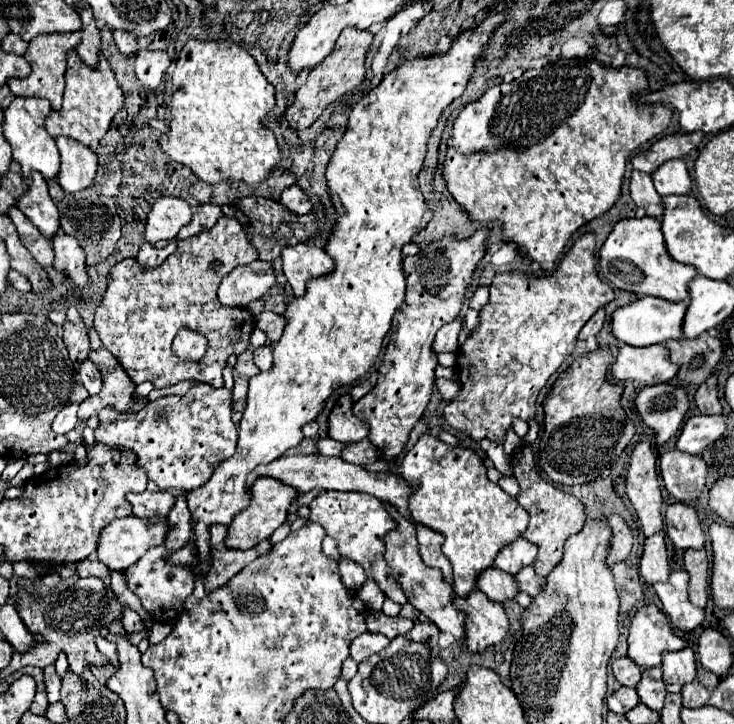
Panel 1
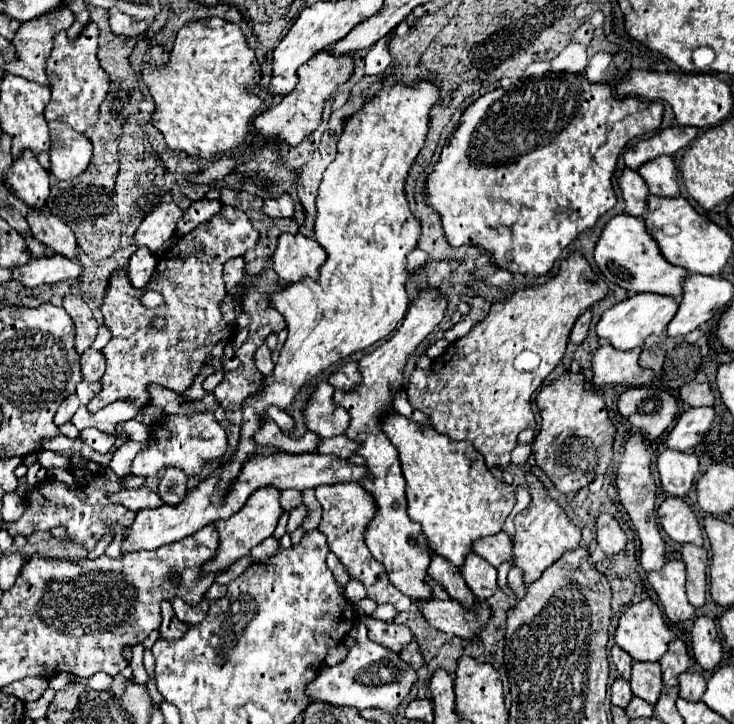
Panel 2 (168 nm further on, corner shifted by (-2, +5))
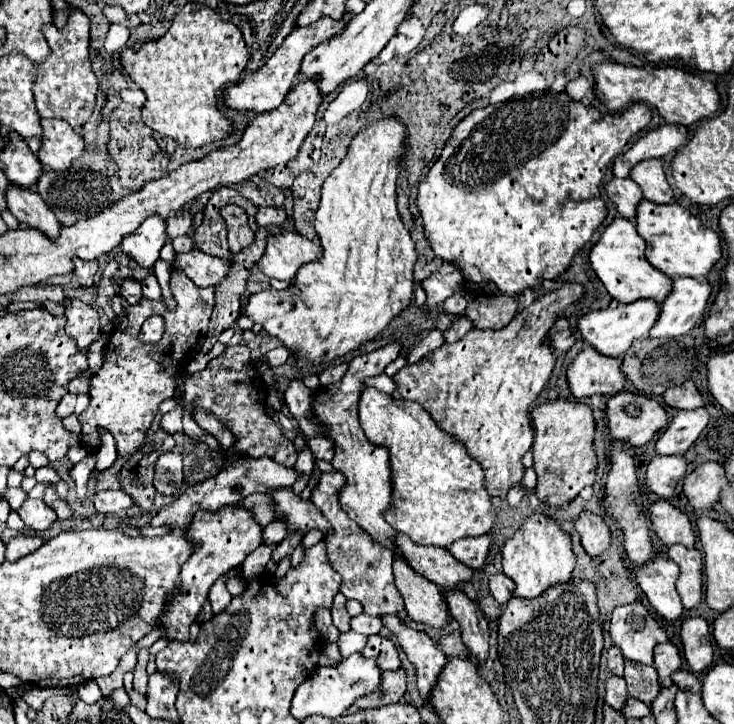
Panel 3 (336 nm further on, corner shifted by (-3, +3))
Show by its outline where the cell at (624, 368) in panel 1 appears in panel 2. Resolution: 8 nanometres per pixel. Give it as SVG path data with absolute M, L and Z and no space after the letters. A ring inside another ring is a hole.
M599 343L597 351L591 359L591 383L595 387L603 385L625 385L625 387L643 387L651 383L655 377L653 371L639 367L637 359L641 355L641 349L631 351L617 351L613 347L607 347L607 343Z

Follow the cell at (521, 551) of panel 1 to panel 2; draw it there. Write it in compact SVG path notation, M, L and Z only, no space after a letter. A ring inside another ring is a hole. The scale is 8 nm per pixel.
M503 531L487 539L477 539L477 543L471 545L471 551L475 551L475 555L481 555L493 567L499 567L503 561L511 561L511 549L513 549L513 543Z

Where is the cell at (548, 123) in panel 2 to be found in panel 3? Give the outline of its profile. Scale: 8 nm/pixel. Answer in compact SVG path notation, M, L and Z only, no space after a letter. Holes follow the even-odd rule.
M550 89L532 93L532 95L524 95L524 97L514 97L504 103L488 105L482 109L474 109L452 131L452 137L448 139L442 155L438 157L438 161L432 165L432 169L428 171L428 175L424 177L424 181L418 187L416 205L422 213L426 237L430 241L434 253L438 257L442 257L444 261L456 263L462 269L466 283L478 285L482 281L492 281L506 295L522 293L526 287L538 287L544 279L556 279L562 271L566 271L570 267L572 257L584 247L584 243L592 237L592 233L600 227L600 223L604 221L604 217L608 213L606 203L600 197L600 183L606 175L608 165L622 151L622 147L626 145L626 141L630 141L632 135L646 129L650 119L652 119L652 111L644 103L634 103L616 115L606 115L606 113L600 113L598 109L594 109L592 105L584 105L582 101L570 99L566 91L554 93Z

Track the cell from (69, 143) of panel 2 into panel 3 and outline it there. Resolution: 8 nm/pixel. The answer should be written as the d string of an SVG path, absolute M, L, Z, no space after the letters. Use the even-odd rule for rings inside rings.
M42 119L42 129L44 137L38 159L56 173L66 171L84 153L84 139L60 119Z

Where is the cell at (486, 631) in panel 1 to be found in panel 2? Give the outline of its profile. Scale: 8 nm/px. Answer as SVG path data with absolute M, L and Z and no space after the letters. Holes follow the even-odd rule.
M427 577L427 585L431 587L431 597L427 601L419 601L417 607L427 619L427 623L447 635L459 635L463 639L471 639L477 635L483 625L489 621L489 607L475 603L469 611L465 607L459 607L457 601L453 601L447 591L431 581Z

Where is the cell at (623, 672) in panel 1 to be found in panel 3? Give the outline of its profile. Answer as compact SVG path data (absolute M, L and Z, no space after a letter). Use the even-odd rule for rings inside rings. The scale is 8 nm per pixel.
M614 645L608 649L608 669L614 673L614 675L624 675L624 655L622 651Z

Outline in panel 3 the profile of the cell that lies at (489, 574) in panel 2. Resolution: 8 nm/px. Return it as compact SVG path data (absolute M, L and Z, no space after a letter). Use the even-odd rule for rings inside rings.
M398 533L398 537L396 537L396 545L400 545L404 559L418 573L432 579L440 587L464 585L464 583L472 581L472 577L476 573L468 565L456 561L456 557L452 557L452 553L448 553L448 549L416 545L416 543L408 541L408 537L404 537L402 533Z

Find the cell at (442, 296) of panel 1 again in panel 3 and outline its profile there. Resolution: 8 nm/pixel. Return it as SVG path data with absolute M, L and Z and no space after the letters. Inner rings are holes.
M392 341L372 353L358 355L350 361L346 375L336 383L328 387L320 387L314 395L314 417L320 423L328 425L328 437L336 443L336 455L332 459L332 465L346 475L346 487L340 491L340 505L348 513L352 521L356 521L374 541L378 541L382 547L390 549L394 559L404 559L402 551L394 543L396 529L388 525L384 519L386 511L392 509L394 493L392 493L392 469L390 469L390 453L382 445L374 445L368 441L368 437L362 433L358 423L358 403L360 393L366 387L368 377L380 375L388 363L392 363L400 355L402 343Z

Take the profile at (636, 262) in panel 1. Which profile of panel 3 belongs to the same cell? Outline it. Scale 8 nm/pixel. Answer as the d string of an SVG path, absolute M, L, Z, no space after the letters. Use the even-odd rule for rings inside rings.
M620 215L602 231L598 243L592 247L590 265L610 297L620 303L632 303L638 299L654 299L656 303L664 303L672 291L672 279L654 269L644 257L644 241L638 235L636 225Z

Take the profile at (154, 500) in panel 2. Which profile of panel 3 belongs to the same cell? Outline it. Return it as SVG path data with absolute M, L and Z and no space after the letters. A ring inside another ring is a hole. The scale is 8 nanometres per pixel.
M100 491L94 495L94 505L100 515L108 513L122 513L122 509L134 507L132 497L124 491Z

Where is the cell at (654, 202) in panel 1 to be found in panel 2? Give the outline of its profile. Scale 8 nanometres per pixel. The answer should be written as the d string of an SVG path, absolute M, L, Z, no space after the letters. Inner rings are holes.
M623 169L621 177L619 177L619 187L625 199L625 213L633 215L633 217L643 217L645 215L645 199L649 195L649 189L645 185L645 181L641 179L641 175L633 169Z

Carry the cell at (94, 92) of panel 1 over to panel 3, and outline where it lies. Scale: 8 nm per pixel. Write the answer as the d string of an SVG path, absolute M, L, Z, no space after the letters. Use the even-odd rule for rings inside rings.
M72 7L68 25L64 29L56 29L54 25L44 25L42 29L48 45L50 45L50 55L44 63L40 63L38 69L38 79L34 85L34 99L40 117L48 119L64 119L68 121L74 129L82 127L94 109L94 99L98 91L98 79L92 71L92 63L88 57L88 47L90 47L90 19Z

